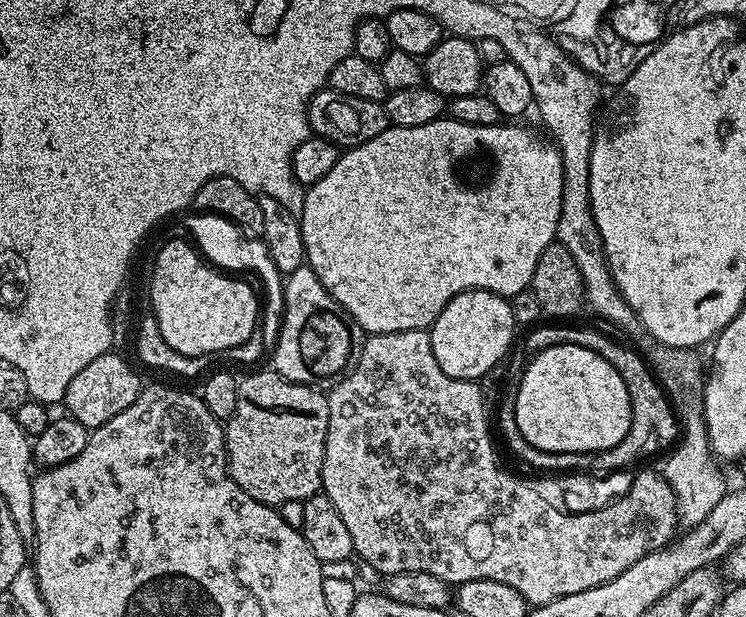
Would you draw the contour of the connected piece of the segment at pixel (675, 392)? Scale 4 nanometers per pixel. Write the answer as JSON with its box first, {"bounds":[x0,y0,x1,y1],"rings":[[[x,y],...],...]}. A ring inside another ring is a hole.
{"bounds":[642,337,730,530],"rings":[[[643,337],[645,348],[642,348],[656,379],[664,386],[682,425],[682,435],[678,443],[667,453],[668,461],[662,467],[664,481],[676,495],[676,515],[685,529],[691,530],[702,522],[718,502],[722,502],[730,484],[724,481],[720,473],[718,457],[712,453],[712,443],[708,440],[708,431],[704,421],[704,382],[706,368],[700,365],[697,353],[690,348],[671,348],[657,344],[654,337]]]}

